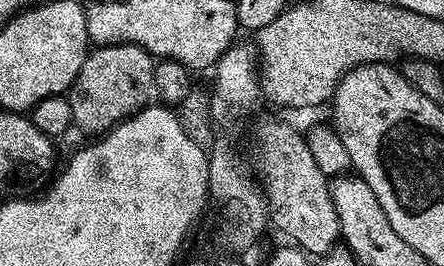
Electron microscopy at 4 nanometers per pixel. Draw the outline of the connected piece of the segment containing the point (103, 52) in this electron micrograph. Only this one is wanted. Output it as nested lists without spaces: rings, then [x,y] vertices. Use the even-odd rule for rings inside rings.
[[[104,44],[87,52],[84,66],[80,66],[80,74],[76,74],[68,93],[74,119],[73,127],[94,136],[90,138],[98,138],[112,131],[120,121],[147,107],[154,96],[155,63],[155,57],[135,44]]]

